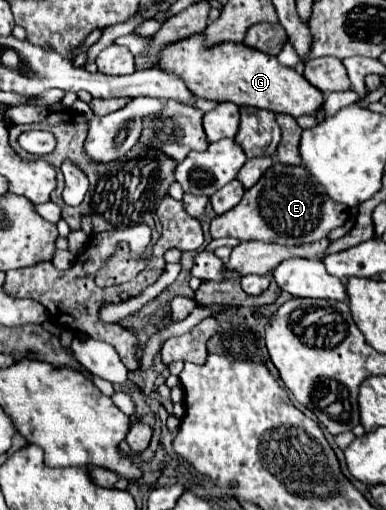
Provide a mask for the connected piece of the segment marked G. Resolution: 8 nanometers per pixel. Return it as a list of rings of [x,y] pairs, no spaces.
[[[196,33],[166,45],[158,55],[156,67],[180,77],[194,97],[232,101],[244,107],[290,113],[292,117],[318,115],[324,101],[322,91],[314,89],[314,85],[310,85],[294,69],[282,67],[276,57],[270,57],[258,49],[250,49],[244,43],[220,43],[208,47],[204,33]]]

